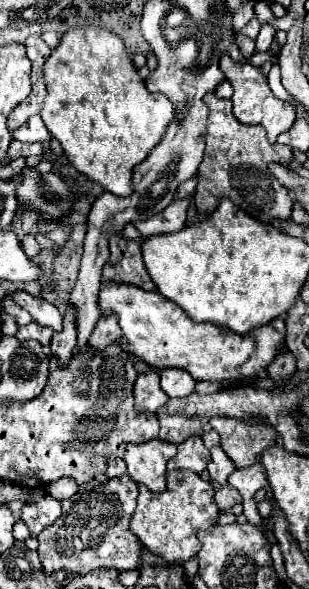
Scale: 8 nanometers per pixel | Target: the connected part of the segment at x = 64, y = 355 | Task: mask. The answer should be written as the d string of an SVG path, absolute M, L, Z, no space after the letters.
M73 307L67 309L65 319L63 319L63 331L61 333L53 333L49 349L53 355L57 355L61 367L65 367L71 361L73 349L77 345L77 329L75 329L75 311Z

